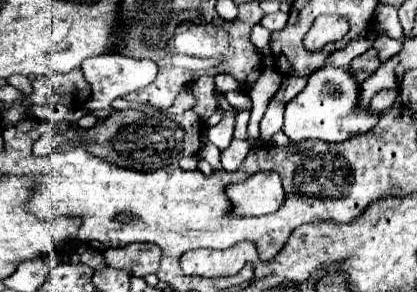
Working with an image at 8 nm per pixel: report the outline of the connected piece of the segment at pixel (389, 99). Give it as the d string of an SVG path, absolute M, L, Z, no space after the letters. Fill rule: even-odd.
M384 89L379 91L371 101L370 109L373 111L382 112L389 109L395 102L397 89Z

